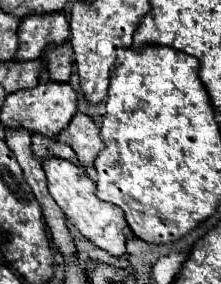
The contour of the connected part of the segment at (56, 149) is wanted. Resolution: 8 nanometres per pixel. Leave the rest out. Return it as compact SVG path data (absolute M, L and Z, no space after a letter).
M38 132L32 134L32 152L34 152L36 158L40 158L40 160L44 160L44 158L48 158L48 156L60 156L60 158L72 160L76 166L80 166L78 160L76 160L76 154L72 152L70 146L64 146L64 144L60 144L58 140L48 138L48 136L42 136L42 134L38 134Z

